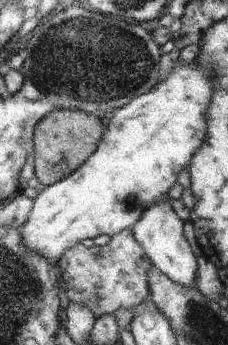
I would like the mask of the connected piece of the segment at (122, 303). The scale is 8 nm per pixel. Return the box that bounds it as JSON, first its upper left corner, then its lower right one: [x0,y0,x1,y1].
[59,228,153,319]

